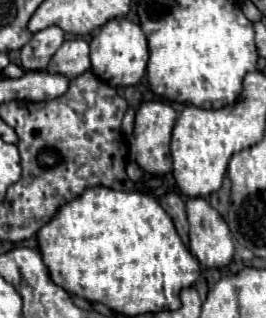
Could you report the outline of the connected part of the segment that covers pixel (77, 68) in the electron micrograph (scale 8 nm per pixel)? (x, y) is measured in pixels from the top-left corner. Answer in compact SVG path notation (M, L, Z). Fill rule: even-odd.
M82 38L66 40L48 66L50 74L64 74L68 78L74 78L86 70L90 70L90 58L88 44Z

